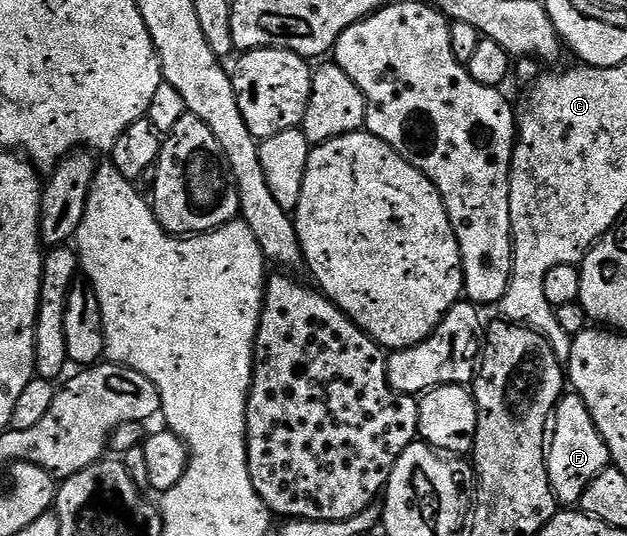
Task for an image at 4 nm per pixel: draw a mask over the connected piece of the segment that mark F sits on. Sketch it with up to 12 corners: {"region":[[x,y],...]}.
{"region":[[574,391],[553,414],[547,474],[556,502],[578,506],[610,465]]}

